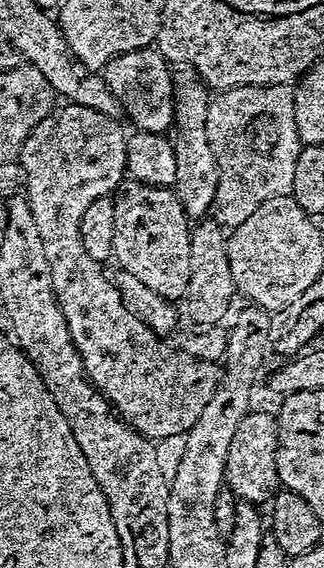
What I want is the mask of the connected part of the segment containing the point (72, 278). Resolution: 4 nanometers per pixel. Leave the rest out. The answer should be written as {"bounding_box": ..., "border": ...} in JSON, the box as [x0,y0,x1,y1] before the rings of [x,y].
{"bounding_box":[18,103,221,442],"border":[[[67,103],[58,110],[51,111],[49,115],[43,118],[40,123],[34,127],[26,136],[18,151],[18,164],[21,168],[21,179],[24,181],[24,191],[26,190],[25,203],[29,205],[32,218],[35,219],[36,228],[39,231],[40,238],[43,240],[44,254],[47,256],[47,266],[50,268],[51,288],[54,291],[54,296],[62,308],[64,322],[67,323],[67,328],[70,331],[73,344],[78,351],[79,358],[82,360],[85,378],[92,383],[98,392],[102,394],[112,405],[113,411],[121,417],[123,423],[131,426],[140,435],[153,442],[166,440],[169,436],[185,437],[190,431],[190,427],[196,422],[196,418],[200,418],[200,414],[204,411],[204,407],[208,406],[208,402],[212,398],[212,394],[218,388],[218,380],[221,376],[221,371],[215,366],[215,363],[197,360],[188,353],[172,349],[163,342],[158,335],[153,332],[150,327],[144,322],[140,322],[126,309],[126,303],[122,300],[122,295],[118,292],[117,287],[111,286],[112,280],[102,273],[103,265],[96,262],[92,258],[88,258],[84,246],[80,242],[80,218],[84,218],[84,210],[88,210],[88,206],[92,206],[92,202],[96,202],[96,198],[101,196],[110,196],[123,183],[126,176],[126,132],[123,132],[121,126],[114,120],[109,113],[94,110],[82,105]]]}

